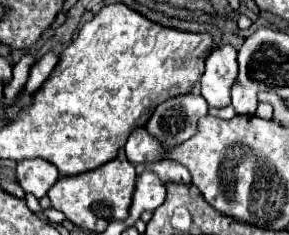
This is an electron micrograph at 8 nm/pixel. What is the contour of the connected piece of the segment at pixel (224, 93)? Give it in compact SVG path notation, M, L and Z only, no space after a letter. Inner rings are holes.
M229 44L213 50L205 60L205 72L201 76L201 96L213 108L225 108L231 104L231 86L237 78L237 50Z

